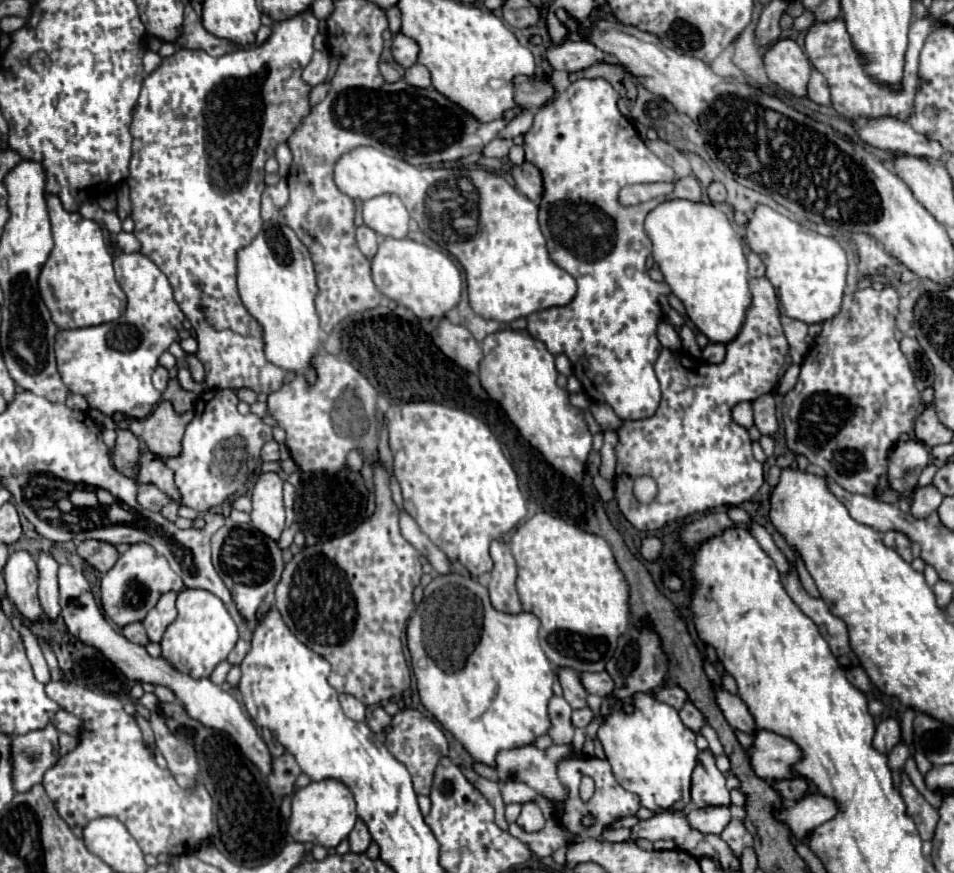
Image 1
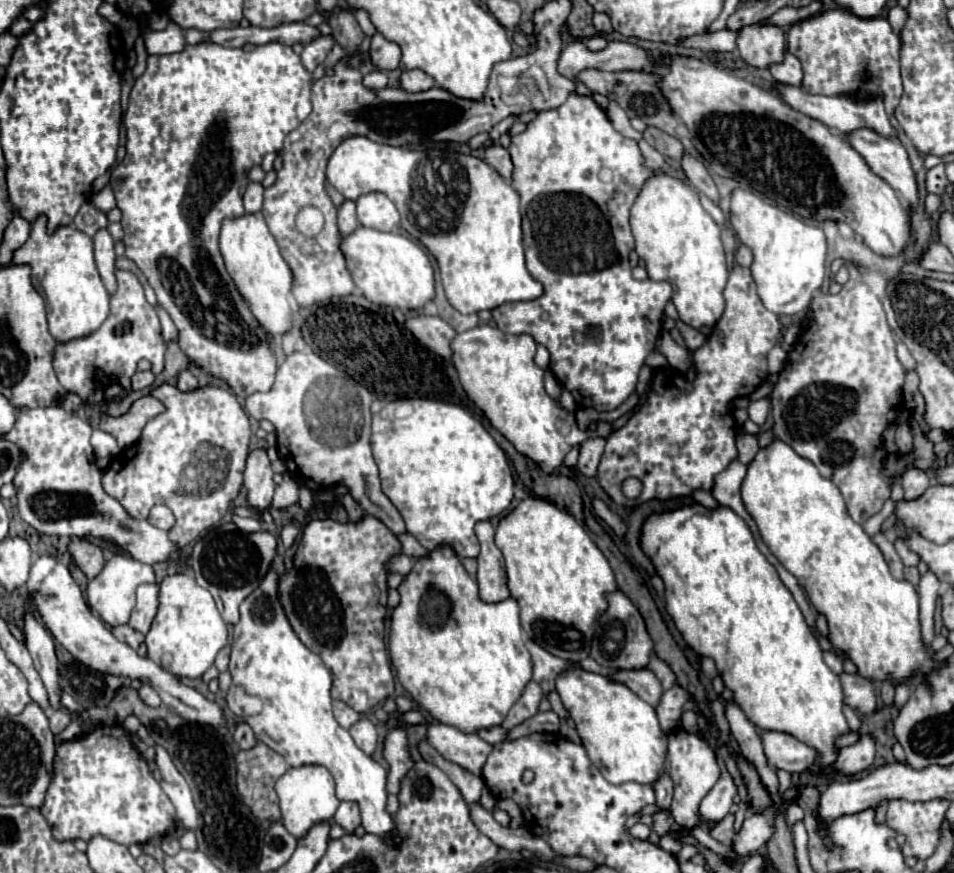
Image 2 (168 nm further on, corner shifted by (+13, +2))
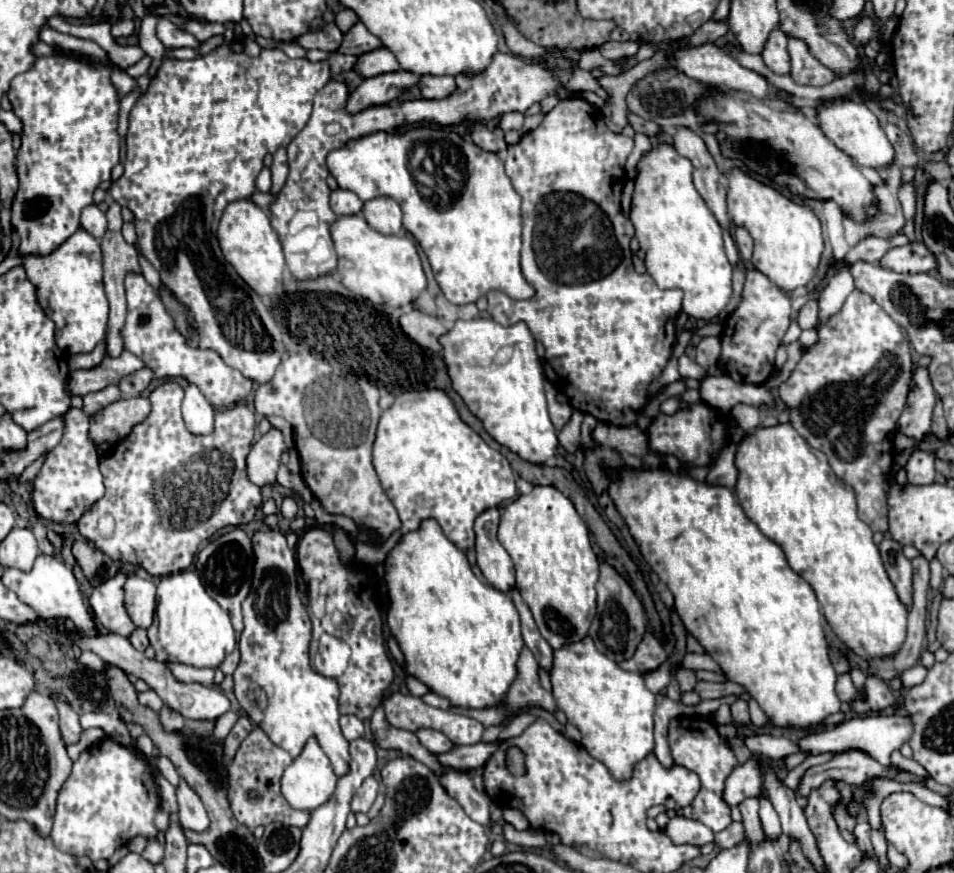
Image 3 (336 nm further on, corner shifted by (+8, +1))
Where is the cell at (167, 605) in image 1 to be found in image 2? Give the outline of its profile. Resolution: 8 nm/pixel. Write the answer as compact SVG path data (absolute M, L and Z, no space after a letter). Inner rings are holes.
M140 584L136 590L136 606L130 616L130 626L146 634L158 608L158 584Z

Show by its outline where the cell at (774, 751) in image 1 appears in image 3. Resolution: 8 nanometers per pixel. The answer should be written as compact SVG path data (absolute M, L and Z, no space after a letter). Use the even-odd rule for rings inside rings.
M871 715L871 717L853 717L847 719L835 727L829 727L821 731L819 735L807 735L797 741L799 751L805 755L821 755L821 753L843 753L851 749L861 749L875 757L881 765L891 763L891 753L899 749L903 743L907 743L911 737L911 723L907 717L897 717L897 715Z

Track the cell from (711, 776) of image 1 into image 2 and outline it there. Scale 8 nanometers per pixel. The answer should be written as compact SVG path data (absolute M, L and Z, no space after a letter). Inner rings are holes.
M684 728L672 730L668 734L668 754L666 754L666 768L670 778L674 780L674 798L672 798L672 818L686 828L702 826L702 816L698 814L698 806L702 798L710 792L714 782L718 780L720 768L716 764L716 756L710 746L700 738L700 734L686 732Z

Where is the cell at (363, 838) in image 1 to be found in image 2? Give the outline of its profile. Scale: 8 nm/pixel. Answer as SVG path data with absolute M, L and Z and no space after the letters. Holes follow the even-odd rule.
M340 802L336 814L334 814L334 822L340 824L348 834L354 832L356 826L360 826L360 808L356 802Z

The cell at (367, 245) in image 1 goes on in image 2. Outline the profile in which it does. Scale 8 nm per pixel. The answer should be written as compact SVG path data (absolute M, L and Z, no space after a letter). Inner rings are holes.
M346 200L344 204L338 206L338 228L342 236L348 236L358 228L356 220L356 204L352 200Z

